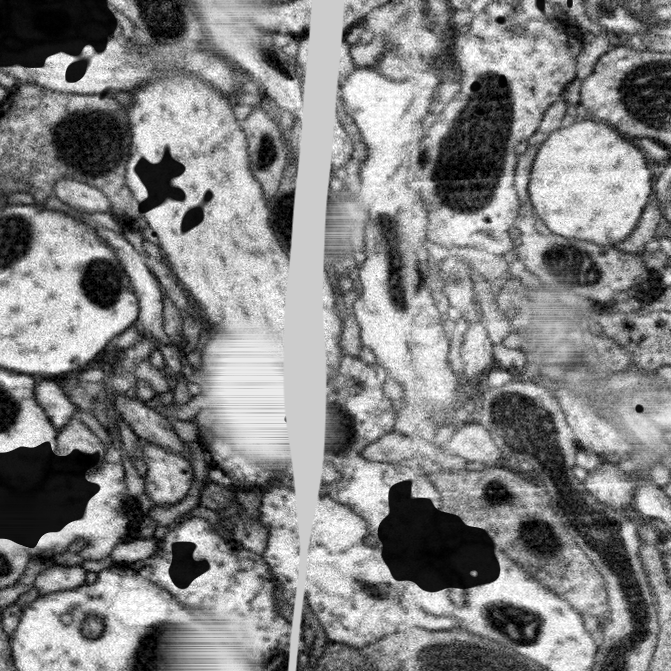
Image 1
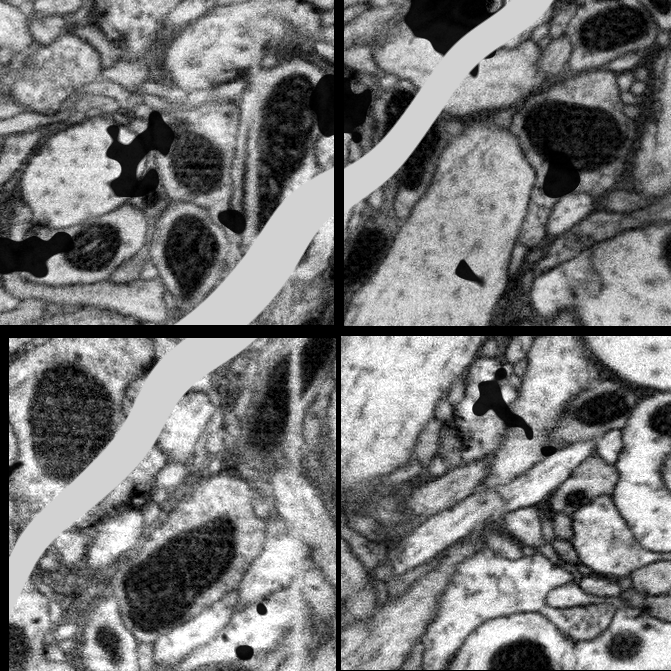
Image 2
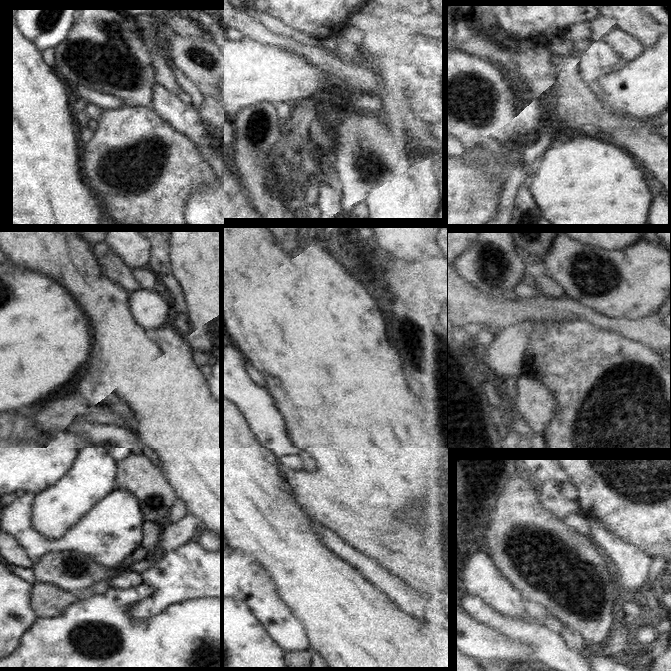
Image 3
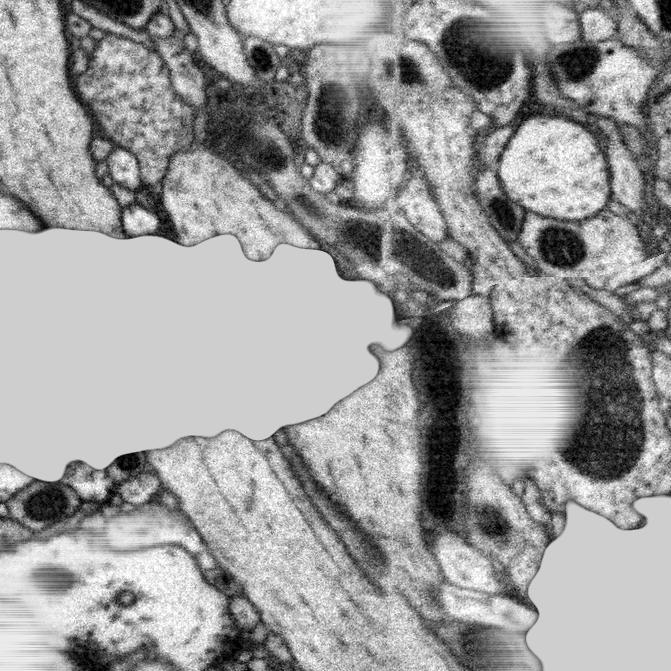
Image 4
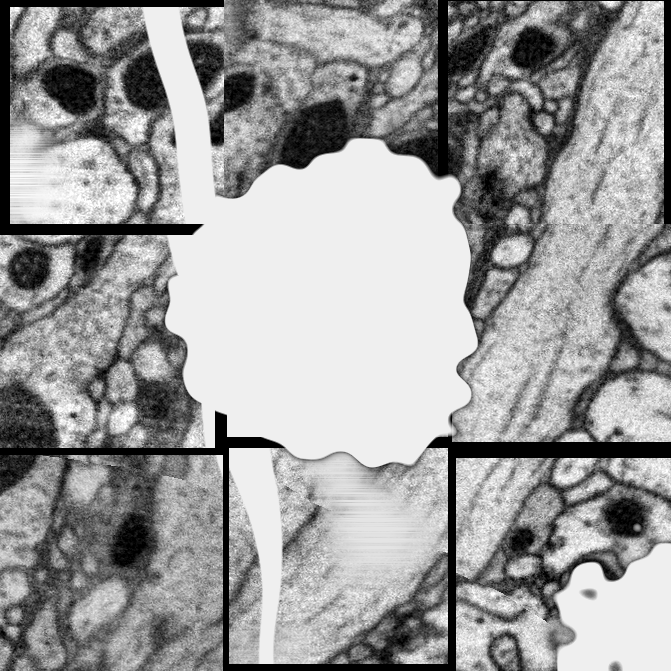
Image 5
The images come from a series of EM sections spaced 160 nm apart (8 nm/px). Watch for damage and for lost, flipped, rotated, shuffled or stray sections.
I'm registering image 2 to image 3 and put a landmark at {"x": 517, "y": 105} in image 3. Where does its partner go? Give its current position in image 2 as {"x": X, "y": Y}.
{"x": 143, "y": 75}

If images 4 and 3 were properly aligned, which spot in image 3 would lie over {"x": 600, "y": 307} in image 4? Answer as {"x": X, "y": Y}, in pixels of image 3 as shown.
{"x": 622, "y": 338}

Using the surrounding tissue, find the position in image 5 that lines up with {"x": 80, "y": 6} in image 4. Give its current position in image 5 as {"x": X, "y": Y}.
{"x": 573, "y": 63}

